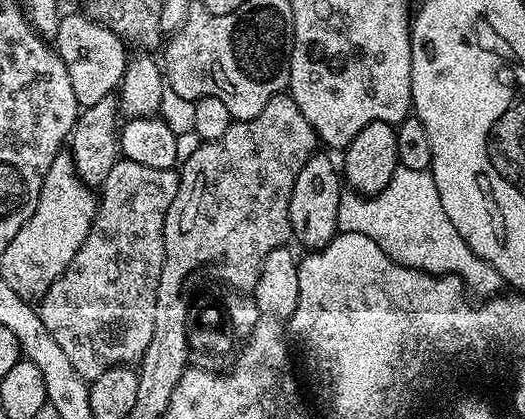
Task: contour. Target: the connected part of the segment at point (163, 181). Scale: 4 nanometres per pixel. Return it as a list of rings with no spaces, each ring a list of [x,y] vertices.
[[[122,157],[116,158],[115,163],[98,188],[95,220],[91,222],[91,228],[85,237],[85,241],[76,249],[73,261],[69,261],[67,268],[53,280],[47,292],[41,297],[41,302],[37,307],[41,321],[45,321],[45,329],[49,329],[49,333],[53,333],[53,341],[57,341],[57,345],[61,345],[65,357],[69,357],[70,364],[73,365],[73,369],[82,379],[90,381],[101,377],[101,373],[105,373],[105,369],[138,364],[145,353],[145,349],[149,349],[149,341],[153,341],[153,321],[157,321],[157,285],[161,281],[161,265],[165,261],[163,226],[165,225],[165,217],[169,213],[169,205],[173,205],[173,197],[177,197],[178,188],[178,170],[170,167],[153,169],[149,165],[141,165],[137,161],[129,161]]]

